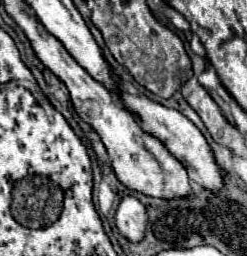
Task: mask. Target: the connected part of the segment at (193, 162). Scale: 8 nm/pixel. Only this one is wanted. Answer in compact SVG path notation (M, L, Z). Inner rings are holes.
M122 93L122 105L140 119L140 125L142 125L144 131L158 137L168 147L168 151L186 167L190 181L198 183L200 187L204 187L204 189L208 189L212 193L222 191L222 187L224 187L224 173L222 171L224 169L218 165L206 137L198 131L198 127L190 119L186 119L176 109L168 109L168 107L156 103L156 101L134 97L130 93Z

